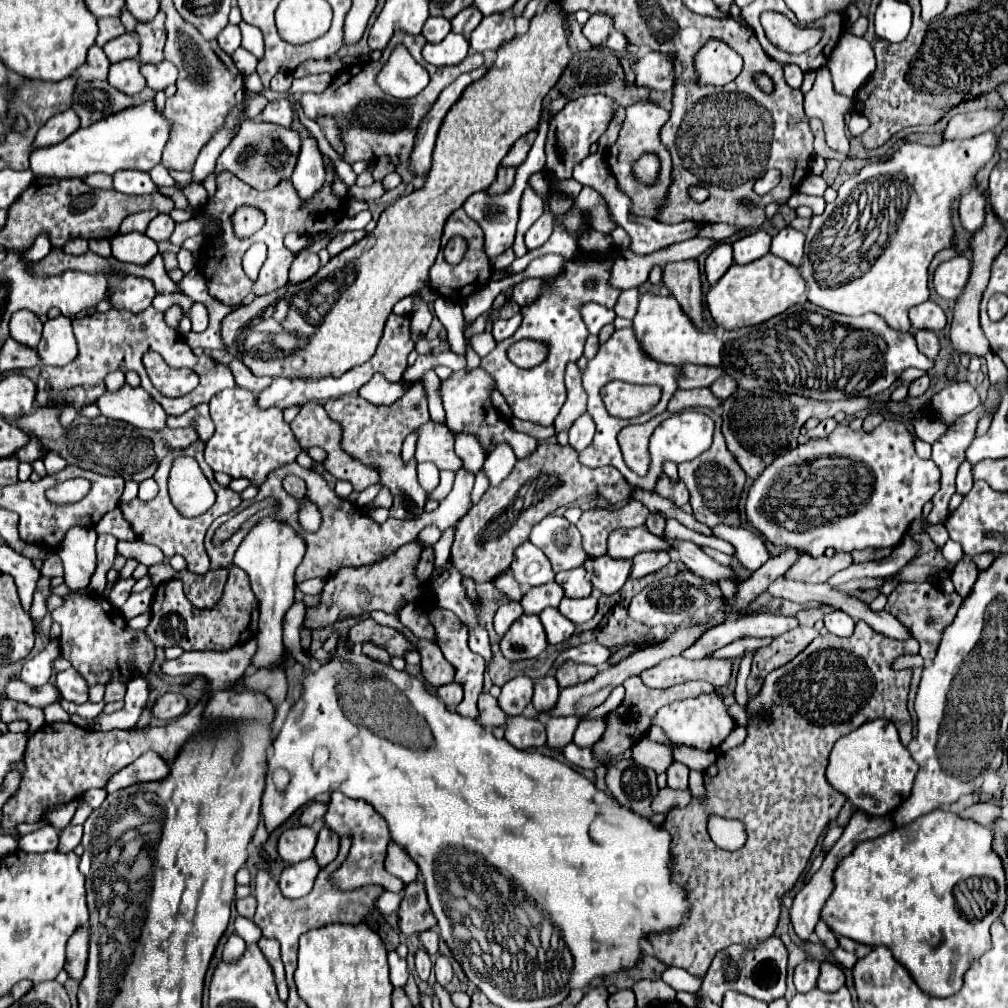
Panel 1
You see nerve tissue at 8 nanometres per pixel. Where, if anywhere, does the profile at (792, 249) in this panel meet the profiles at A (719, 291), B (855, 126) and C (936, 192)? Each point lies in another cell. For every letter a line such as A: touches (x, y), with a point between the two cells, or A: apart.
A: touches (784, 259)
B: apart
C: touches (803, 250)

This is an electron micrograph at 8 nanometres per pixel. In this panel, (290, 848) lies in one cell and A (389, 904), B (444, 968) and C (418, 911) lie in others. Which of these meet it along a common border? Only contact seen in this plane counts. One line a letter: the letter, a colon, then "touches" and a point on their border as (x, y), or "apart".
A: apart
B: apart
C: apart

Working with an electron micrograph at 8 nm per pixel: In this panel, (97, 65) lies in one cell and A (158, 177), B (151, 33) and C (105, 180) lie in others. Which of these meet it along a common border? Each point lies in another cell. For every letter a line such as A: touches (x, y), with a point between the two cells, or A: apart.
A: apart
B: apart
C: apart

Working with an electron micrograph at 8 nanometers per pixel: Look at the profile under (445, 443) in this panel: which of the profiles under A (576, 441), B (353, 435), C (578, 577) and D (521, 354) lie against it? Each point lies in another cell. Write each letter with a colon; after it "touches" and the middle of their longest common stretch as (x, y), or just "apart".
A: apart
B: touches (422, 425)
C: apart
D: apart

